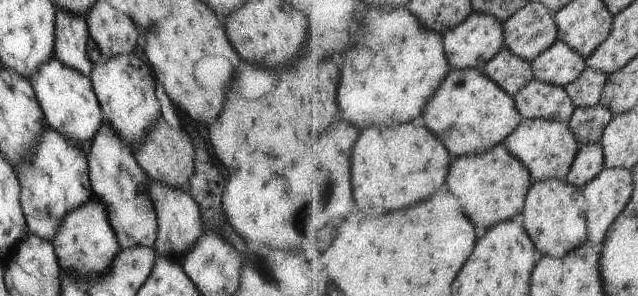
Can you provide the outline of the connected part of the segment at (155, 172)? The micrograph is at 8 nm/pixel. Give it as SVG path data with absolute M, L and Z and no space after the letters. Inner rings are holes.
M159 117L142 142L131 149L135 161L149 180L180 190L187 189L188 179L193 175L194 170L194 147L185 130L170 127L163 118Z

